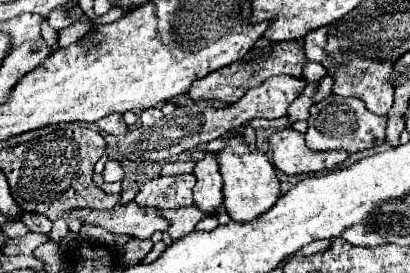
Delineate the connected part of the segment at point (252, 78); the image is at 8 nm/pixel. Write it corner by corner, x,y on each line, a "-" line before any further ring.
278,42
278,44
270,44
264,48
252,48
244,58
240,58
238,62
216,70
214,74
208,74
204,78
200,78
198,82
194,82
194,86
190,88
190,96
194,100
204,98
204,100
218,100
218,102
226,102
226,104
234,104
242,98
242,94
246,94
246,90
262,84
264,80
278,76
278,74
286,74
286,76
294,76
294,78
302,78
304,74
304,64
306,64
306,56
304,50
298,42

